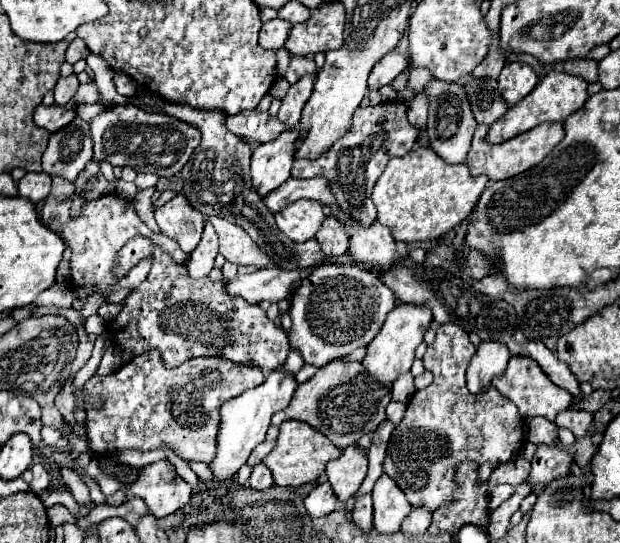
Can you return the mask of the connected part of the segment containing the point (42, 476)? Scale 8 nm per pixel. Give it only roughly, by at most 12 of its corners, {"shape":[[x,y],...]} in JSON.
{"shape":[[43,464],[31,468],[29,490],[41,494],[49,488],[49,472]]}

